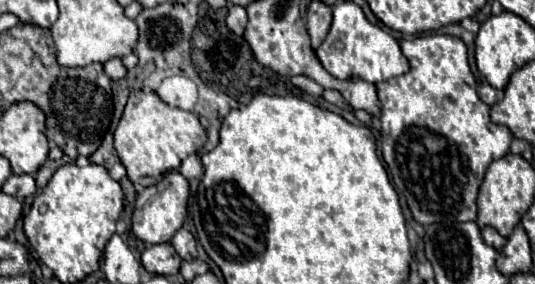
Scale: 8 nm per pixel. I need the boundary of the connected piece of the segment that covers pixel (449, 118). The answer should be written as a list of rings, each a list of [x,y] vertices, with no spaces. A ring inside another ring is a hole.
[[[446,34],[418,36],[400,42],[402,54],[410,62],[410,70],[402,76],[376,84],[382,122],[382,156],[388,164],[396,188],[406,196],[412,216],[420,224],[434,222],[468,222],[476,220],[476,196],[484,172],[492,160],[500,160],[510,152],[512,132],[490,120],[490,106],[476,94],[476,78],[468,64],[468,50],[460,38]]]

